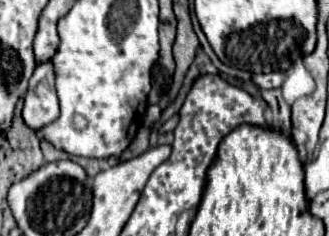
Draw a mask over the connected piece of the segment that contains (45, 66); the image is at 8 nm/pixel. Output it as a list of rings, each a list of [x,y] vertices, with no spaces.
[[[41,63],[37,65],[29,89],[25,95],[23,105],[23,121],[29,129],[37,131],[49,123],[53,123],[59,115],[59,99],[55,91],[55,75],[53,75],[53,63]]]

